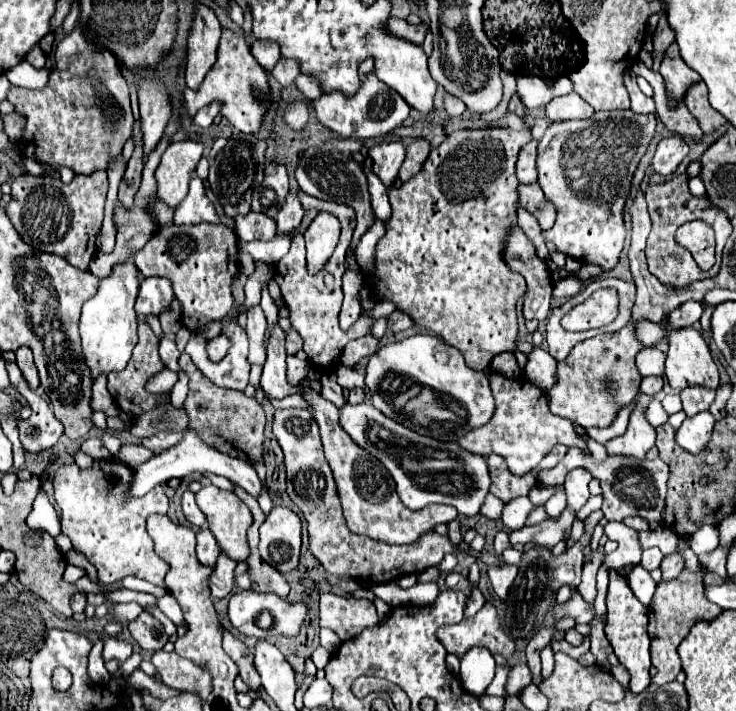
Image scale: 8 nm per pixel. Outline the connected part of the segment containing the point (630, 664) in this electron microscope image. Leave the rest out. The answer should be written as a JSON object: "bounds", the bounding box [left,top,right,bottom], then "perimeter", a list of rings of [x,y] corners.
{"bounds":[606,569,650,693],"perimeter":[[[616,569],[608,571],[608,595],[606,595],[606,637],[614,647],[616,657],[630,673],[630,689],[634,693],[642,693],[644,687],[650,685],[650,637],[648,637],[648,609],[634,597],[632,589],[628,587],[626,577],[620,577]]]}

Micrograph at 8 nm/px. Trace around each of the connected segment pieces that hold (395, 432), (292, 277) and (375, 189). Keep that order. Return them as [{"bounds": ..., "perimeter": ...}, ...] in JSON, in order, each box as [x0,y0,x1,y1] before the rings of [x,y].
[{"bounds":[340,399,492,515],"perimeter":[[[368,399],[358,405],[346,403],[340,409],[340,425],[352,437],[354,443],[358,443],[362,449],[372,453],[390,471],[390,475],[396,481],[396,491],[408,509],[418,511],[432,503],[444,503],[456,507],[458,513],[462,515],[480,513],[480,507],[492,483],[486,457],[476,457],[474,453],[464,453],[462,449],[462,467],[458,465],[456,469],[446,467],[442,471],[420,471],[422,469],[420,465],[428,465],[428,463],[420,463],[420,435],[384,417],[384,413],[380,413]]]},{"bounds":[274,191,374,369],"perimeter":[[[300,191],[300,201],[302,201],[304,207],[316,207],[318,211],[334,213],[342,223],[342,235],[340,235],[340,241],[338,241],[338,245],[334,249],[334,255],[330,257],[328,263],[324,263],[324,269],[320,273],[310,275],[308,269],[306,269],[306,245],[302,233],[292,235],[292,247],[276,263],[276,273],[274,273],[274,281],[278,283],[278,287],[282,291],[282,297],[284,297],[284,303],[286,303],[286,309],[288,309],[288,319],[290,319],[292,327],[304,339],[304,351],[308,355],[308,361],[314,367],[326,369],[326,367],[332,367],[338,361],[338,357],[342,355],[348,341],[364,337],[364,335],[370,333],[370,327],[372,327],[374,319],[372,317],[360,317],[348,331],[342,331],[340,325],[338,325],[338,313],[340,313],[340,307],[342,307],[342,273],[346,271],[344,255],[346,255],[348,245],[350,245],[354,227],[356,227],[354,209],[348,207],[348,205],[316,201],[316,199],[308,197],[302,191]]]},{"bounds":[368,173,390,223],"perimeter":[[[368,173],[368,183],[370,183],[370,195],[372,195],[372,209],[376,213],[376,217],[386,223],[390,219],[390,203],[388,203],[388,189],[384,189],[382,181],[374,175]]]}]

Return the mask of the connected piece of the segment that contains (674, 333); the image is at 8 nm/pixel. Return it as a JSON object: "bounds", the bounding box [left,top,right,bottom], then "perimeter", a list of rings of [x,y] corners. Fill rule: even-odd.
{"bounds":[662,315,718,391],"perimeter":[[[666,315],[662,319],[662,325],[668,333],[668,343],[670,343],[670,349],[668,349],[668,355],[666,355],[666,371],[664,371],[670,387],[676,389],[676,391],[682,391],[684,387],[690,387],[690,385],[704,385],[708,389],[716,389],[718,387],[718,367],[712,361],[710,349],[704,341],[702,333],[696,331],[694,327],[674,329],[674,327],[668,325]]]}

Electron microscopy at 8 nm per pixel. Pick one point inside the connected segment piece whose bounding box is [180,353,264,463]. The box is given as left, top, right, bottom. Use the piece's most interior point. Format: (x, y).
(228, 420)

